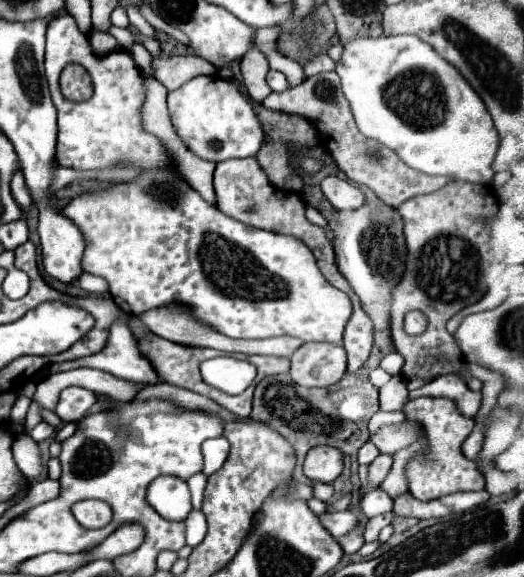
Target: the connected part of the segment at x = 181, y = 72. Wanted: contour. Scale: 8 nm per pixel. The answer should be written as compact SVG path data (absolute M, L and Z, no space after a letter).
M162 53L160 57L158 55L152 55L152 69L154 69L154 77L164 83L168 87L168 91L174 91L178 89L180 85L184 85L186 81L198 77L198 75L216 75L216 67L212 63L208 63L206 59L200 59L196 55L170 55L170 53Z

